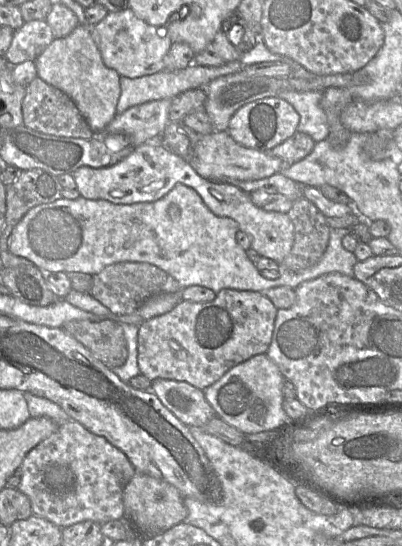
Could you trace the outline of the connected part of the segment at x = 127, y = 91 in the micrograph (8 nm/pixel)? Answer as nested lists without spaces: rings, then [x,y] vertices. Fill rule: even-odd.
[[[240,61],[230,62],[219,66],[201,66],[191,64],[185,69],[177,71],[161,71],[138,78],[120,76],[120,96],[116,107],[116,114],[121,114],[127,109],[151,101],[157,101],[175,96],[190,90],[204,87],[210,81],[224,75],[234,74],[243,68]]]

